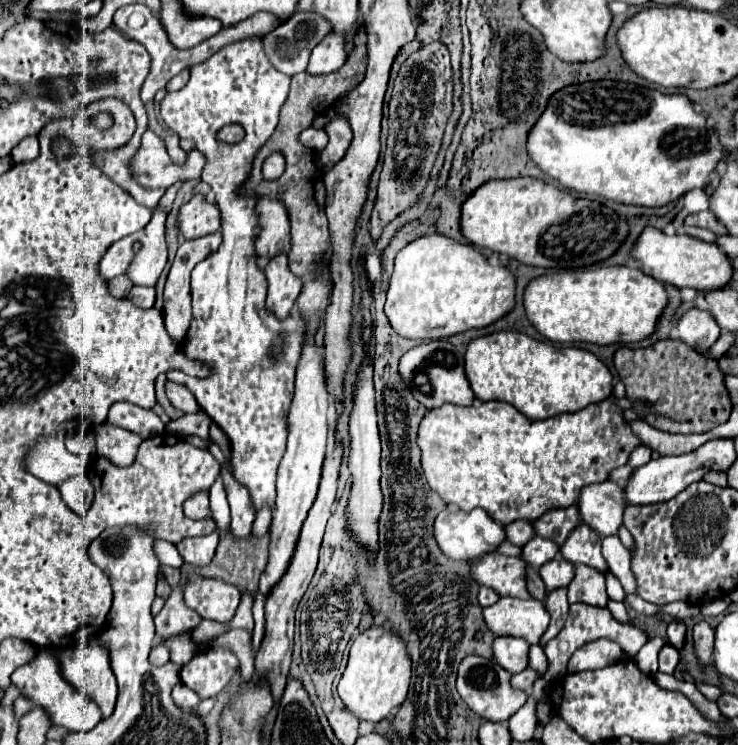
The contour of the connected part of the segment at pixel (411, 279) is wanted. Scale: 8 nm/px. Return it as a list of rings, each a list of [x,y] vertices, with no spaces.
[[[421,236],[395,256],[385,316],[391,328],[413,340],[447,338],[469,328],[483,328],[515,304],[515,278],[503,266],[491,266],[471,246],[445,236]]]

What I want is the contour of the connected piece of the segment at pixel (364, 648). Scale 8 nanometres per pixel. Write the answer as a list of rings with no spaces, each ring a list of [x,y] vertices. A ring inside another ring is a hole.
[[[371,626],[353,642],[349,650],[349,662],[339,680],[337,692],[347,710],[351,710],[351,714],[357,720],[377,724],[379,720],[389,718],[395,706],[401,706],[405,702],[409,690],[409,678],[411,678],[411,660],[407,656],[401,638],[397,634],[391,634],[387,626]]]

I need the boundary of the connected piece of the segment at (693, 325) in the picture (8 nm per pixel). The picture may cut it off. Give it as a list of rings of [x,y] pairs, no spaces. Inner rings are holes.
[[[689,308],[677,322],[679,340],[691,348],[709,348],[719,338],[719,326],[713,316],[699,308]]]

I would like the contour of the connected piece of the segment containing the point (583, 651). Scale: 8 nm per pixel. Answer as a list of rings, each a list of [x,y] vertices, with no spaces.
[[[597,640],[581,646],[569,660],[569,672],[581,672],[587,668],[603,668],[621,658],[621,646],[609,640]]]

